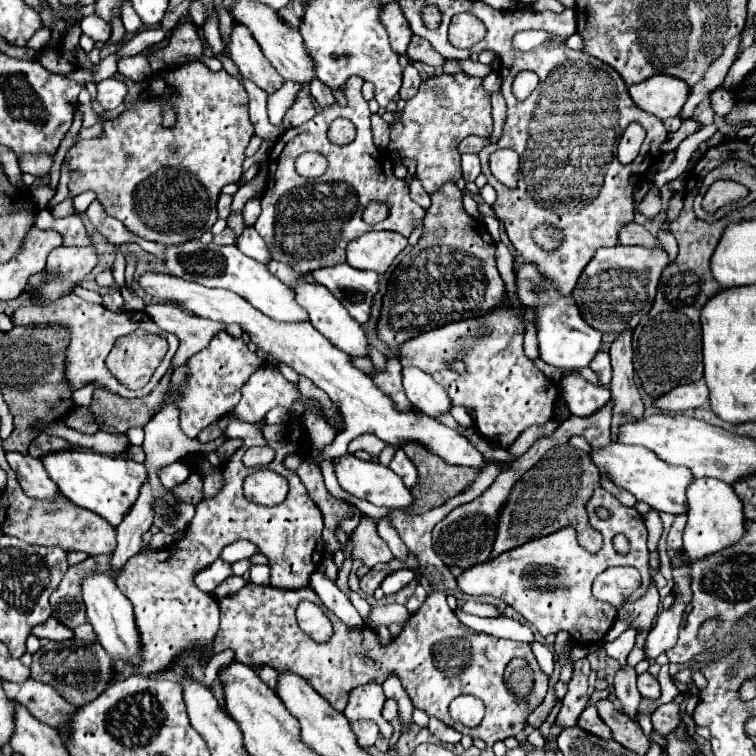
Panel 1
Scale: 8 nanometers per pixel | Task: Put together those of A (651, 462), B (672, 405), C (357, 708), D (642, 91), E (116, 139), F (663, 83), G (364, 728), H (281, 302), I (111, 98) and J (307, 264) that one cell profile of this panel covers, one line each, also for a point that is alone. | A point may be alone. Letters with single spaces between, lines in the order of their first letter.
A
B
C
D F
E
G
H
I
J

